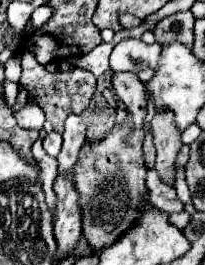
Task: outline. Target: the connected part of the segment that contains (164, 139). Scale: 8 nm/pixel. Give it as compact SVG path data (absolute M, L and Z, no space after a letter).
M157 113L153 117L153 145L157 149L157 163L155 171L159 173L161 181L165 185L173 185L173 169L171 161L177 157L177 151L181 149L181 137L175 131L175 121L169 113Z

